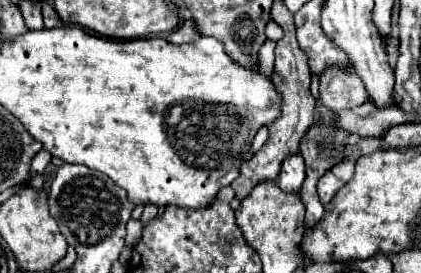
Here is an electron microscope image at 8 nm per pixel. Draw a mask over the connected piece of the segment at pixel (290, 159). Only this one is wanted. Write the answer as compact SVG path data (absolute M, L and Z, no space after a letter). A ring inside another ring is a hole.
M289 154L281 164L281 174L277 178L277 184L285 192L299 192L303 180L305 180L305 164L301 154Z

